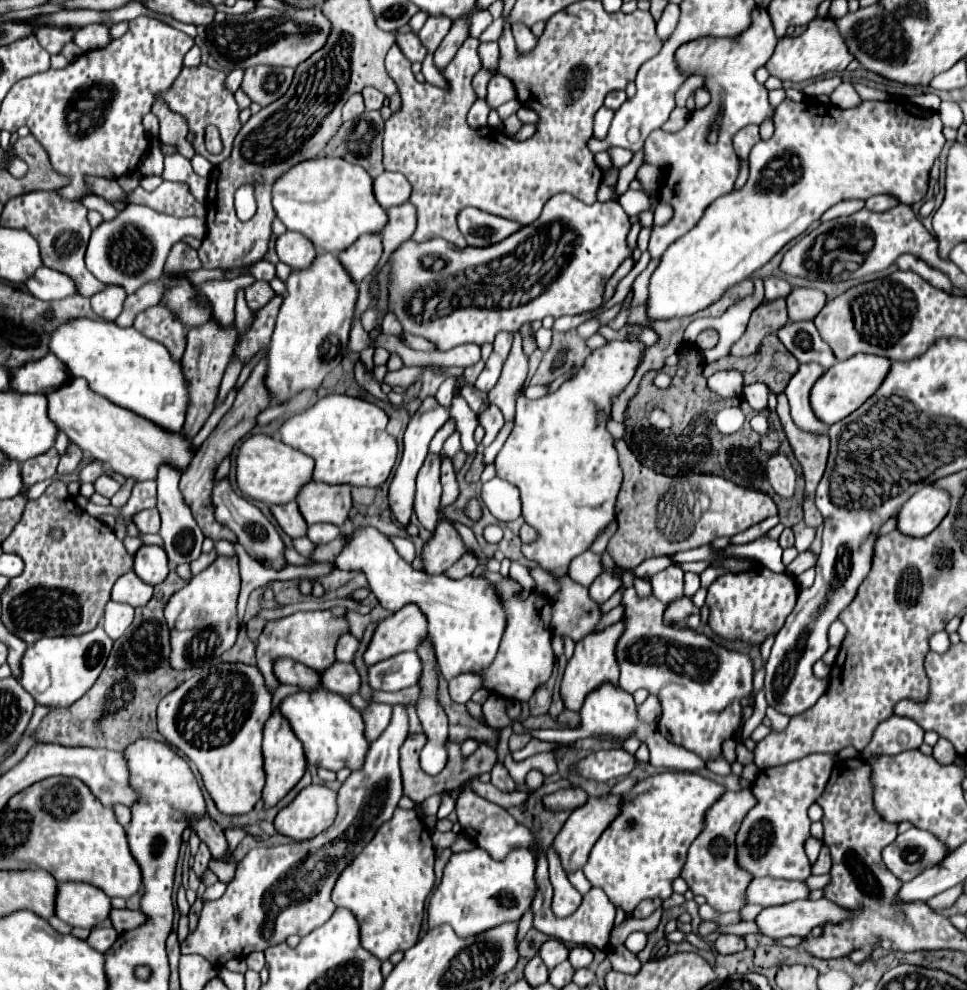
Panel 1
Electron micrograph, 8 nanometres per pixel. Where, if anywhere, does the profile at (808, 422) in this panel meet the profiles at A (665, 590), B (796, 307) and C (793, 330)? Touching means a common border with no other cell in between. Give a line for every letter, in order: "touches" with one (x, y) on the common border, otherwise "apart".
A: apart
B: apart
C: touches (814, 362)

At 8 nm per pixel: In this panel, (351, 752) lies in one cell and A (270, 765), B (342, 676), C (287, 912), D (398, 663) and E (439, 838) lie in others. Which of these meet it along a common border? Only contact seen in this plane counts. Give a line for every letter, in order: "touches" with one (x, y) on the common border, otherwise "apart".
A: touches (294, 734)
B: touches (336, 693)
C: touches (365, 758)
D: apart
E: apart

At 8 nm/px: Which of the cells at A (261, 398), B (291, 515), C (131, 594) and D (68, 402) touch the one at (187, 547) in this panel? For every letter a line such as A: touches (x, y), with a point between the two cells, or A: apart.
A: touches (189, 507)
B: apart
C: apart
D: touches (169, 466)

